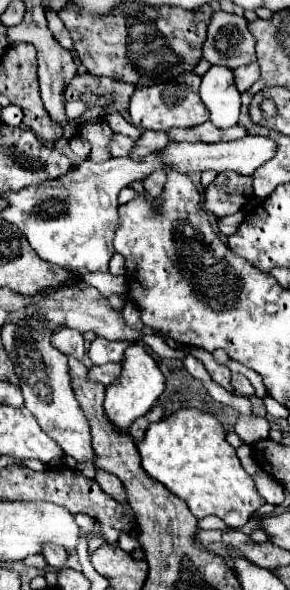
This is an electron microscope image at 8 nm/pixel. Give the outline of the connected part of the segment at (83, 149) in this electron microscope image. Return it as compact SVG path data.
M74 136L73 140L70 140L69 146L71 147L71 152L75 154L79 160L85 160L89 158L89 152L91 152L91 144L83 138L83 136Z

